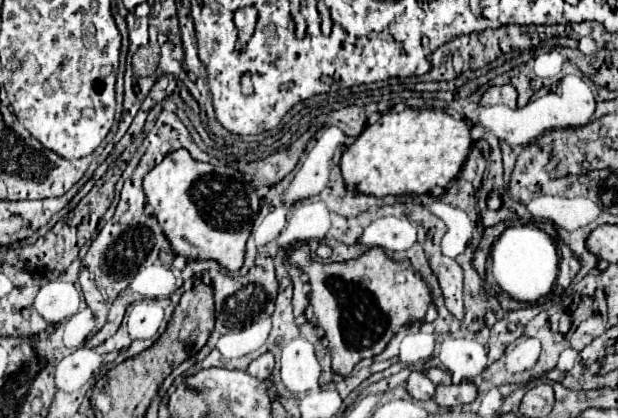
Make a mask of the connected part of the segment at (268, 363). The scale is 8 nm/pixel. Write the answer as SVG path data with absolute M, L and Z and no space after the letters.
M268 352L268 354L262 354L262 356L258 356L256 360L250 362L248 374L258 378L258 380L266 380L266 378L270 378L272 368L274 368L274 356Z

